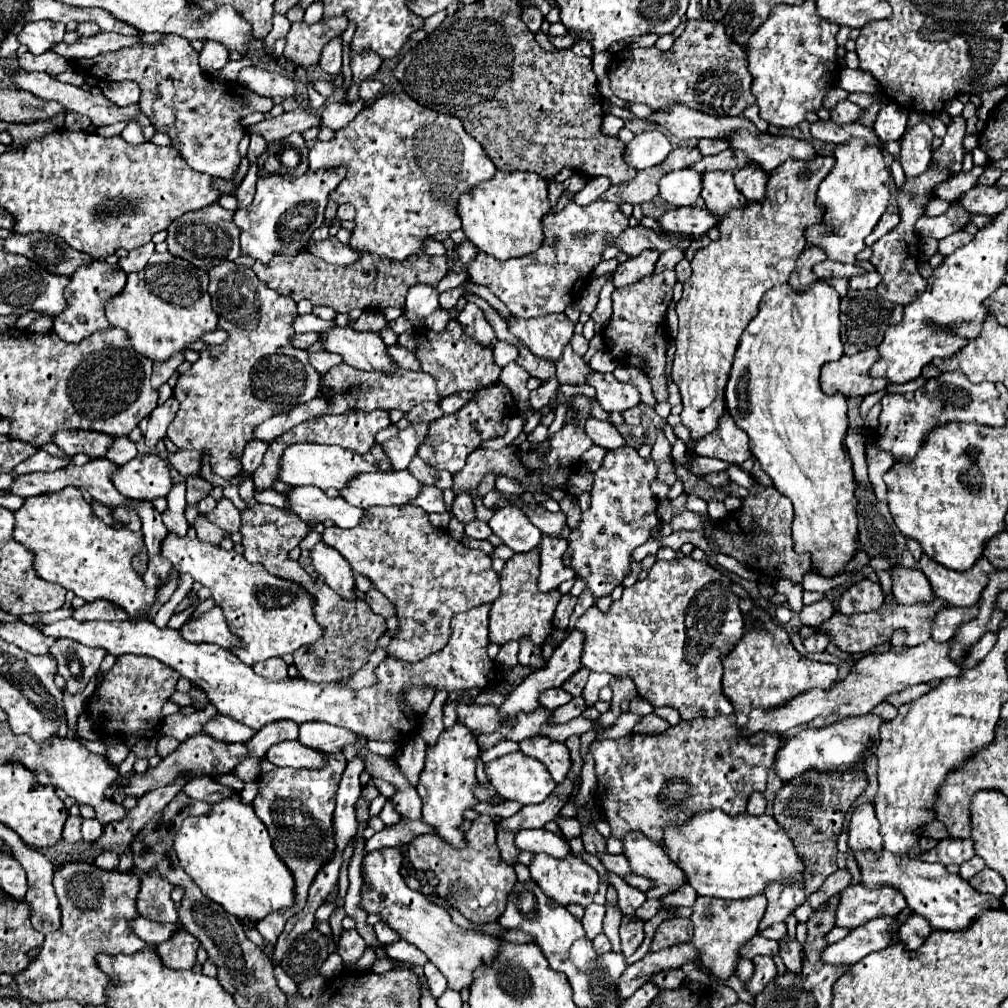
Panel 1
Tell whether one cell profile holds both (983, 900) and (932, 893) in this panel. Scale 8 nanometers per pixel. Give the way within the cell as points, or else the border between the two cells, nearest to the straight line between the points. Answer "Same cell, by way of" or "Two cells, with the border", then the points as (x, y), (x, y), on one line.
Same cell, by way of (955, 884)

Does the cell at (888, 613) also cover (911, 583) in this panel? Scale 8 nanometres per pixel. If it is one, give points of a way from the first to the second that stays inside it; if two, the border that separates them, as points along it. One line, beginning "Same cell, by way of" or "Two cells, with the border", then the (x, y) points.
Two cells, with the border (894, 599), (896, 599), (896, 601), (899, 602), (899, 604), (904, 605), (927, 605), (933, 603), (933, 600), (938, 599)

